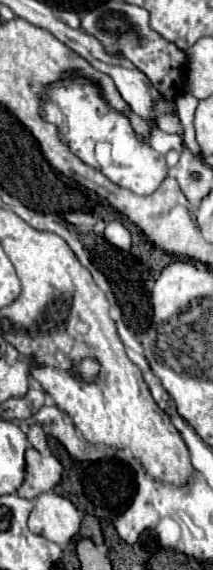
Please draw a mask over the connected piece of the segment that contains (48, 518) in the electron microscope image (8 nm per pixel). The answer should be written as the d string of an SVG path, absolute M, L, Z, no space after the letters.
M49 491L35 499L29 529L57 545L65 545L79 533L82 518L83 513L69 499Z

